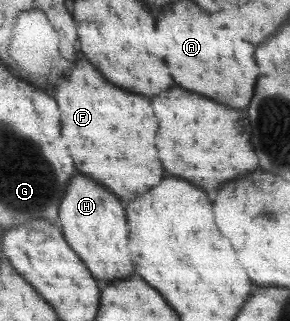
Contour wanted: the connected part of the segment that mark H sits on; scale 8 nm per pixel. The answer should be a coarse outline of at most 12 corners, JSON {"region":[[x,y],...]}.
{"region":[[74,176],[58,208],[66,244],[100,282],[134,272],[122,204]]}

